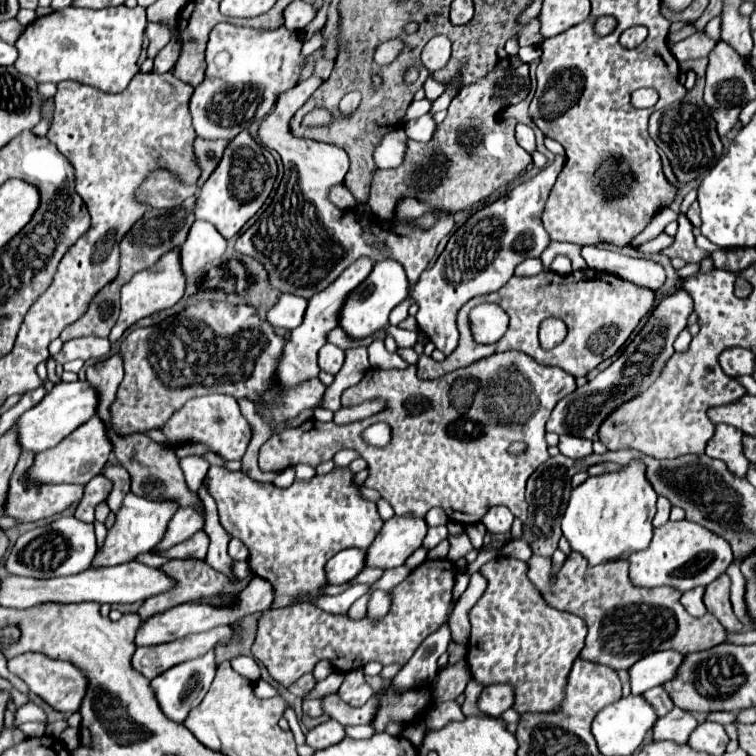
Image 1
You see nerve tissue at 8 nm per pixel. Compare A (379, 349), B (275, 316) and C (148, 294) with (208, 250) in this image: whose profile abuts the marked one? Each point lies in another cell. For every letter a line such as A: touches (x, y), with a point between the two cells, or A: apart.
A: apart
B: apart
C: touches (179, 264)

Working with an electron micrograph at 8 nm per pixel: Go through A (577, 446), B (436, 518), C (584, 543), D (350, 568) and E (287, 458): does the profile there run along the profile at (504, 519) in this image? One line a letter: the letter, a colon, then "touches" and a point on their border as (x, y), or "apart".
A: apart
B: apart
C: apart
D: apart
E: touches (498, 505)

